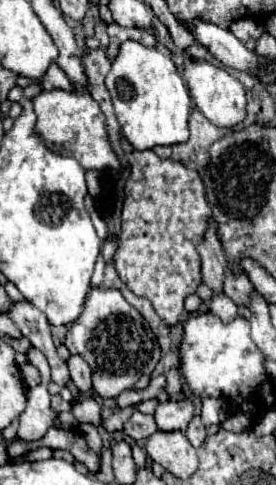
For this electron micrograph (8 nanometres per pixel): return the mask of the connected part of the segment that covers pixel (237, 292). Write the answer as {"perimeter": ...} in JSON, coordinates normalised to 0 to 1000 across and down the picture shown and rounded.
{"perimeter":[[[826,557],[819,581],[812,581],[812,606],[855,627],[855,631],[899,631],[906,610],[920,606],[920,590],[899,577],[891,565],[848,565]]]}

